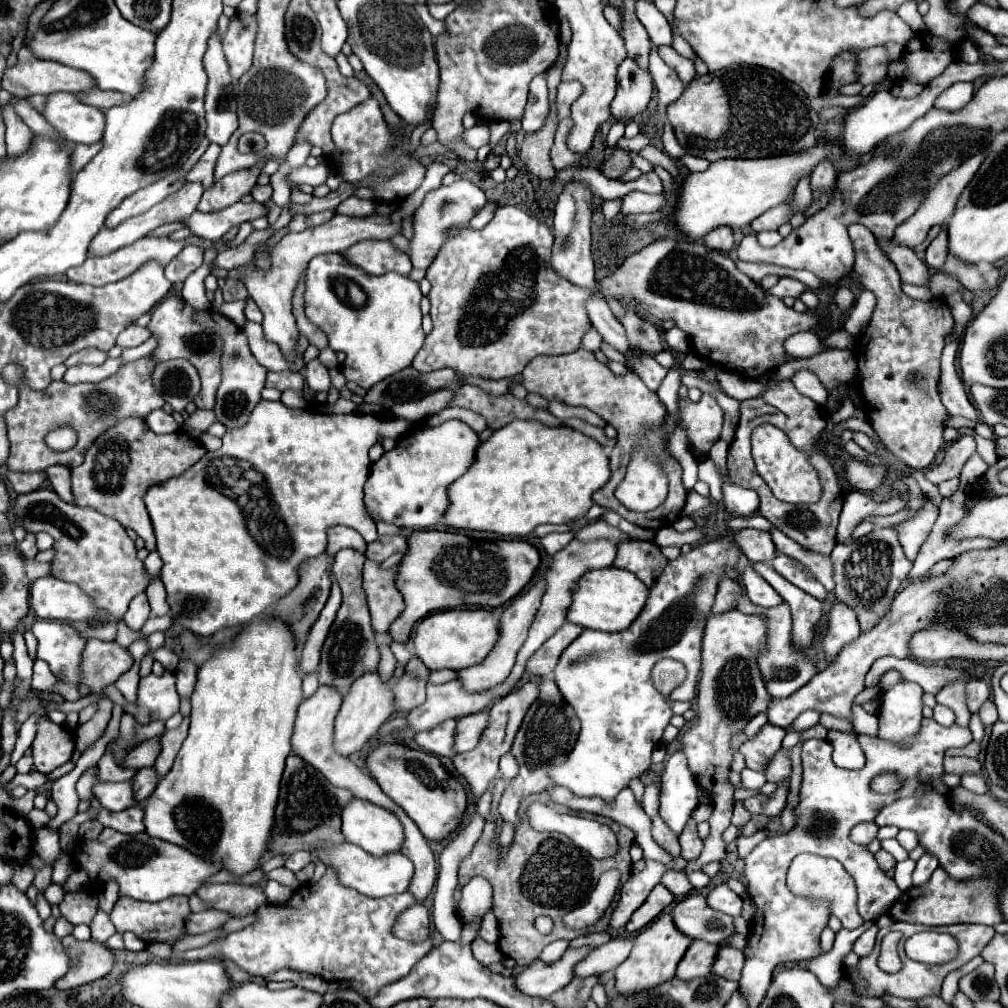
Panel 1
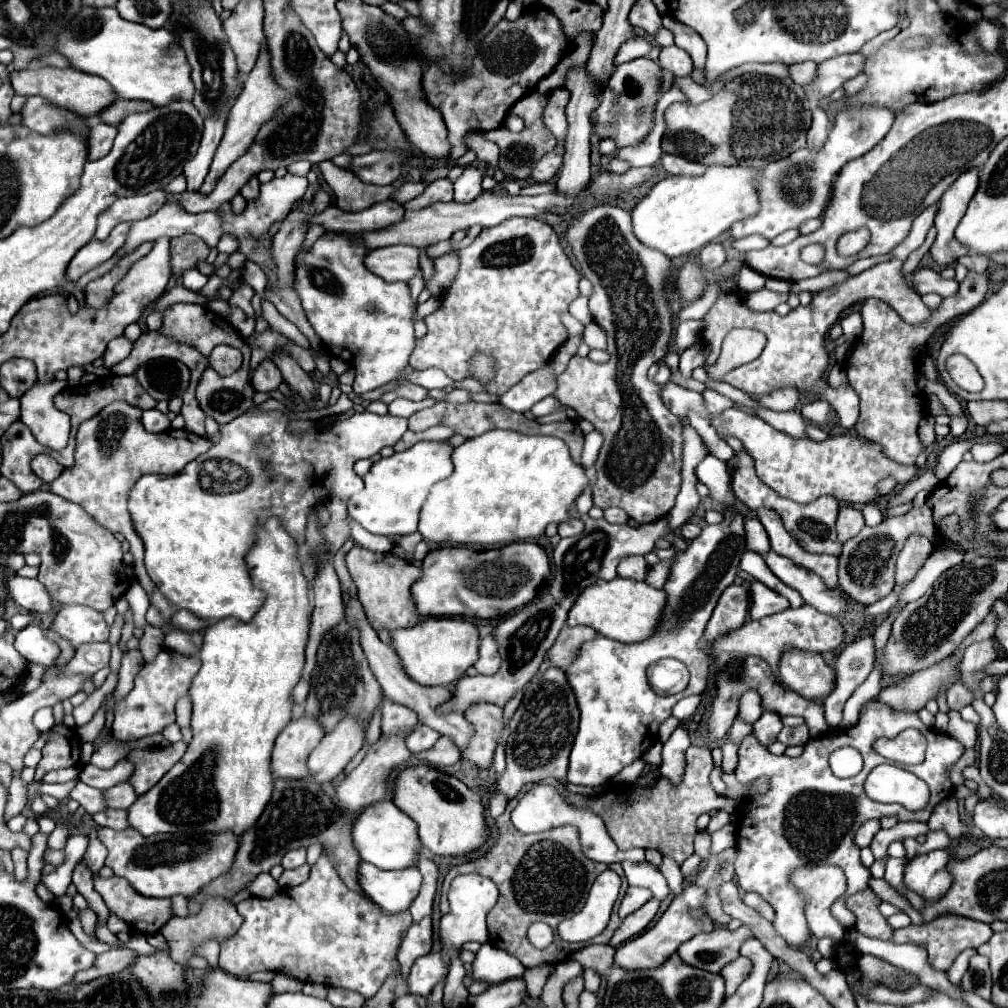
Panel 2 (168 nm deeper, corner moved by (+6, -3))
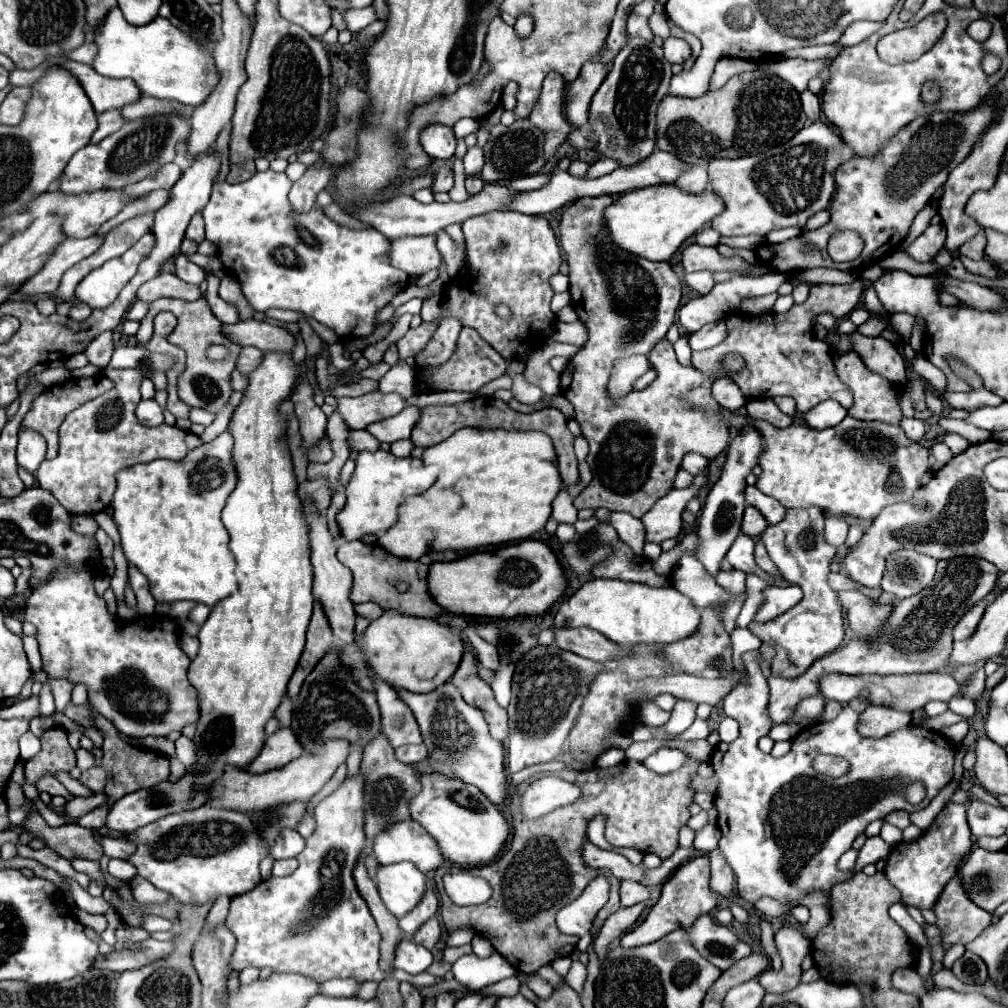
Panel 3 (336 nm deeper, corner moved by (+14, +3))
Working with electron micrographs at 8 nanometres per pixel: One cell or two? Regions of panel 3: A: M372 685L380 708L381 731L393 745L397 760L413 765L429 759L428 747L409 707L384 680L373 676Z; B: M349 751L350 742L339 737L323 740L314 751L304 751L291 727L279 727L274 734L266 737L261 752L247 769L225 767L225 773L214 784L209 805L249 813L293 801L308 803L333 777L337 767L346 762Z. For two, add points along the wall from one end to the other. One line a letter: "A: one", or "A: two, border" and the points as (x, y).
A: two, border (422, 743), (404, 744), (394, 749)
B: two, border (304, 753), (294, 757), (284, 765), (268, 771), (253, 773), (245, 769)

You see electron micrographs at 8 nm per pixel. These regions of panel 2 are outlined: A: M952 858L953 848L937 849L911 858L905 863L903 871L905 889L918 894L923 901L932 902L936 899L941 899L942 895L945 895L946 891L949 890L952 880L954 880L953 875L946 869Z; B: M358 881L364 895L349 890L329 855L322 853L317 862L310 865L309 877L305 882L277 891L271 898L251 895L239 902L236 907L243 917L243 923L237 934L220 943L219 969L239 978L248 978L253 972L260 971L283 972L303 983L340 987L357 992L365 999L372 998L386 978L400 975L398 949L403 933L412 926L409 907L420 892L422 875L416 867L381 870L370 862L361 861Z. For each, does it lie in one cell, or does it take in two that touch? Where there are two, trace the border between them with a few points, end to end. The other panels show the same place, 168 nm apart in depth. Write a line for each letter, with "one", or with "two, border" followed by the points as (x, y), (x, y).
A: one
B: two, border (364, 895), (391, 913), (395, 914), (405, 909), (408, 911)

